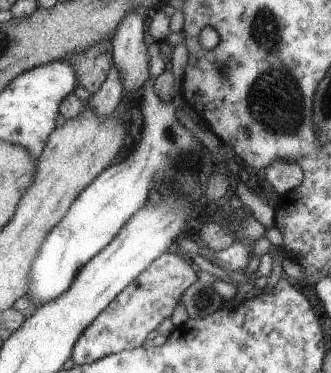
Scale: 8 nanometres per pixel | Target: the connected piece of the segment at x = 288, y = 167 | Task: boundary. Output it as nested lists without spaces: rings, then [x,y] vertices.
[[[274,160],[264,172],[273,190],[282,197],[286,197],[289,191],[296,189],[304,179],[304,170],[295,161]]]

